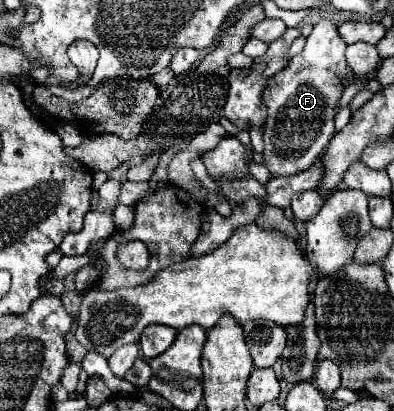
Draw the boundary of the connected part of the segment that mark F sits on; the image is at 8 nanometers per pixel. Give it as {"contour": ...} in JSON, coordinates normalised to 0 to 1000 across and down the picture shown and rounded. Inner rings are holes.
{"contour":[[[820,41],[779,90],[774,119],[683,197],[683,217],[668,236],[668,251],[683,265],[668,309],[668,377],[693,431],[744,426],[789,406],[835,353],[850,324],[845,265],[871,231],[871,207],[896,192],[876,148],[876,114],[871,95],[860,95],[855,61]]]}

